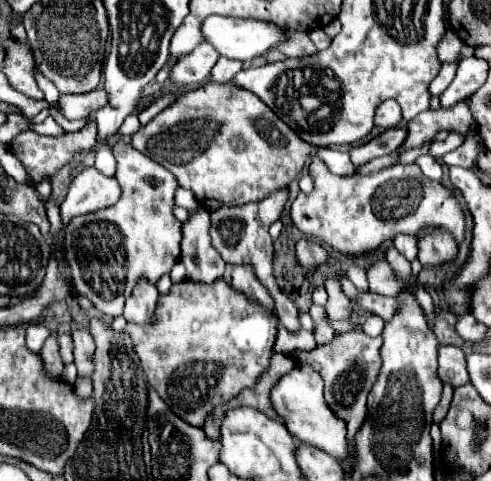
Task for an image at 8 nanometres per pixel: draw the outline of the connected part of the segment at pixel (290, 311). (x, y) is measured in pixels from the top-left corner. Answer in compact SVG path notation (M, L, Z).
M280 189L272 195L268 195L262 201L256 201L252 205L240 205L240 207L222 207L212 211L212 245L218 249L218 253L222 255L222 259L230 265L250 265L254 269L254 275L258 277L258 281L262 281L262 285L266 285L268 293L272 295L274 303L276 303L276 311L280 321L286 325L286 329L290 331L298 331L300 323L298 323L298 307L292 303L292 299L280 291L274 273L272 273L272 259L274 259L274 247L272 247L272 237L268 233L270 225L274 221L280 219L282 209L288 201L288 189Z

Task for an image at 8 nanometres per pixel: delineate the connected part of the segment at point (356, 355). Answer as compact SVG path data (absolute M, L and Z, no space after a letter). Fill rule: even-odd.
M362 331L346 333L340 337L334 337L332 343L316 347L308 353L292 353L298 363L314 367L322 379L324 379L324 393L328 405L334 409L338 417L342 417L348 423L348 441L354 441L356 431L366 419L366 397L378 379L378 369L382 367L380 359L380 347L382 347L382 335L368 337Z

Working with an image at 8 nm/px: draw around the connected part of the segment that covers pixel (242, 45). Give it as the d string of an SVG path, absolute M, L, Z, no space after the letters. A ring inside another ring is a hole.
M210 15L202 25L202 33L204 33L204 39L220 51L220 55L238 59L238 61L250 61L250 59L274 49L278 43L286 41L290 29L278 27L272 21L262 21L262 19L234 19L234 17Z

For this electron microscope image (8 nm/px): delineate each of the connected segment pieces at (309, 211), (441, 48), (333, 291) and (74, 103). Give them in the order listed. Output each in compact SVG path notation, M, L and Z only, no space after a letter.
M312 157L310 173L314 177L314 191L308 195L298 193L290 209L292 223L304 235L320 239L342 255L360 257L380 249L382 243L398 233L418 237L428 227L446 229L458 245L464 241L466 219L458 199L438 181L426 179L418 165L392 165L370 175L338 177L328 171L322 159Z
M448 29L448 33L444 35L444 39L440 41L438 45L438 55L440 55L440 61L442 63L456 61L458 59L458 53L463 47L462 40L452 31Z
M328 279L326 281L326 291L328 291L328 303L326 303L326 313L330 319L348 319L352 315L352 303L350 299L342 293L342 287L338 281Z
M94 89L86 95L60 95L60 105L66 119L86 119L90 113L106 105L106 91Z

